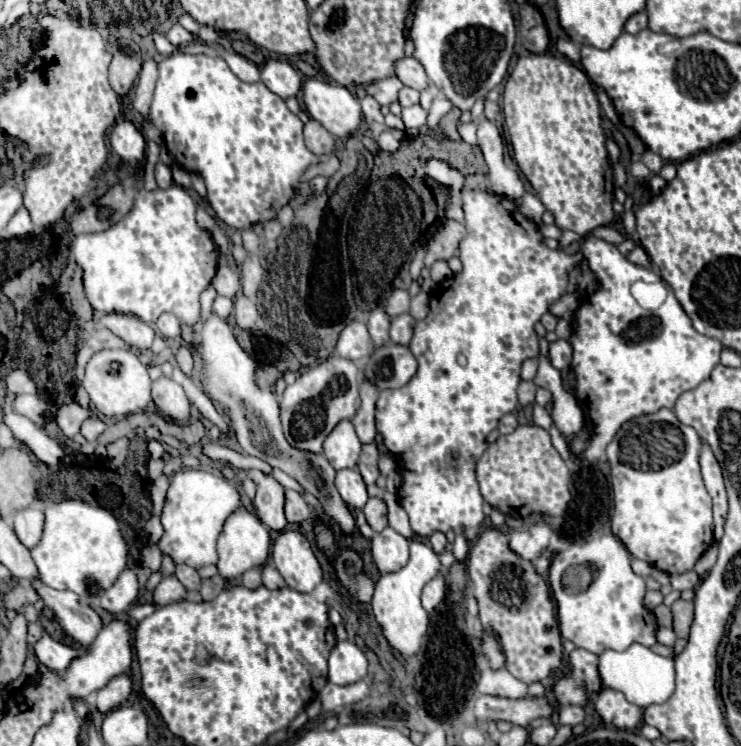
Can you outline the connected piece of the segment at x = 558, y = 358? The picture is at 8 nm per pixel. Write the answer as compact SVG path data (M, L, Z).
M566 340L550 342L548 356L550 356L550 364L552 364L554 368L564 370L564 368L570 366L570 360L572 360L572 346L570 346Z

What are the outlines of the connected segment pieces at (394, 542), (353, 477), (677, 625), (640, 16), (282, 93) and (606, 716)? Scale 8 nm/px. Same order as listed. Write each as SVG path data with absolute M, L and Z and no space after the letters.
M386 526L372 538L372 558L380 574L396 572L408 562L408 540Z
M354 468L338 470L334 480L336 480L336 490L340 492L340 496L348 504L348 508L362 510L368 500L368 494L366 494L366 484L364 484L360 472Z
M676 600L672 606L672 628L678 638L686 638L690 624L694 620L694 604L686 600Z
M636 12L634 16L628 18L628 22L624 24L624 30L630 32L630 34L636 34L636 32L644 30L646 26L648 26L648 16L646 16L646 12Z
M270 58L262 64L262 82L280 98L288 98L288 96L296 96L300 92L300 84L302 84L302 76L300 72L290 66L284 60L276 60Z
M612 688L600 690L594 702L594 710L606 724L618 730L636 730L642 722L642 710L630 704L622 692L616 692Z

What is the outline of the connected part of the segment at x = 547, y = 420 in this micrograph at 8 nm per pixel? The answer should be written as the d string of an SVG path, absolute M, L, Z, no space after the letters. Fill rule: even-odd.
M534 404L532 420L534 420L536 426L540 426L540 428L544 428L544 430L550 430L550 426L552 426L552 418L550 418L548 410L546 410L544 406L538 406L538 404Z

